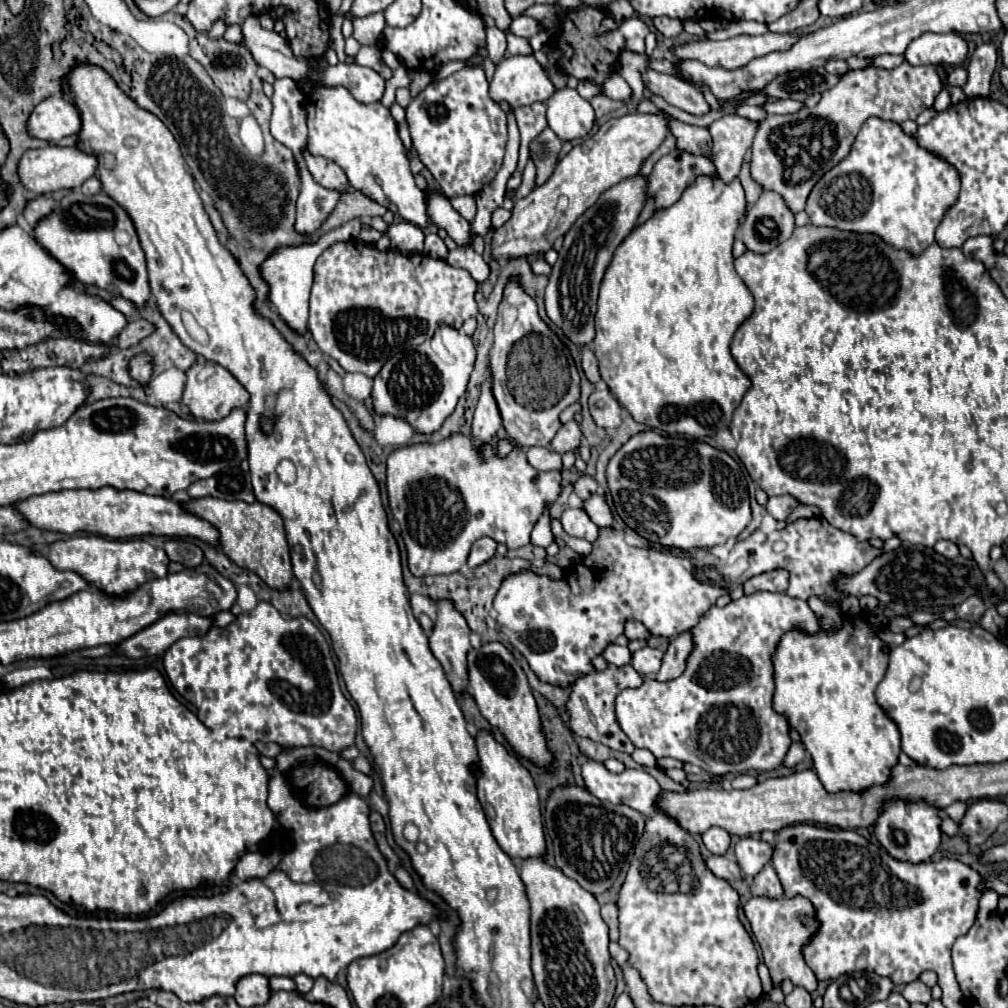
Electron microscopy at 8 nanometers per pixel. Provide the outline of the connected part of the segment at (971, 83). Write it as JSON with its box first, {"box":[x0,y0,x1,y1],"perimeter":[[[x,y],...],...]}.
{"box":[963,43,997,99],"perimeter":[[[993,43],[979,45],[969,59],[969,67],[967,67],[969,81],[963,87],[969,99],[989,97],[989,85],[991,85],[995,65],[997,65],[997,47]]]}

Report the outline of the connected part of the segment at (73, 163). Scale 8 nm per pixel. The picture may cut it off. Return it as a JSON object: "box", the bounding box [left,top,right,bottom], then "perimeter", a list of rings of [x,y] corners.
{"box":[19,145,97,195],"perimeter":[[[49,145],[45,149],[31,149],[21,157],[19,163],[19,177],[31,195],[51,193],[59,189],[77,189],[95,173],[97,173],[97,157],[87,155],[77,147]]]}

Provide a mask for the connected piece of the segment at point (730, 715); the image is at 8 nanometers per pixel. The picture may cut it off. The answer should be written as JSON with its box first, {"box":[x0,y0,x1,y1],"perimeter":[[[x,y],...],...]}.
{"box":[617,591,819,775],"perimeter":[[[757,591],[753,595],[743,595],[725,607],[713,605],[695,627],[689,629],[693,635],[693,651],[687,659],[687,669],[675,681],[659,683],[655,679],[645,679],[637,689],[625,689],[617,695],[617,721],[635,747],[649,749],[657,759],[673,757],[679,761],[689,761],[699,765],[703,771],[713,775],[777,769],[791,745],[789,721],[785,715],[773,709],[773,653],[781,637],[791,631],[801,629],[809,635],[817,635],[819,621],[809,609],[807,601],[793,599],[787,593]]]}

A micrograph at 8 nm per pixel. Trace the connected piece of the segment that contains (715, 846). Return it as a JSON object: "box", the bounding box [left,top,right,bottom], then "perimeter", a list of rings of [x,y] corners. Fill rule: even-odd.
{"box":[703,827,731,855],"perimeter":[[[711,827],[711,829],[707,829],[703,833],[703,843],[713,855],[725,855],[729,845],[731,845],[731,837],[729,837],[729,833],[725,829]]]}

